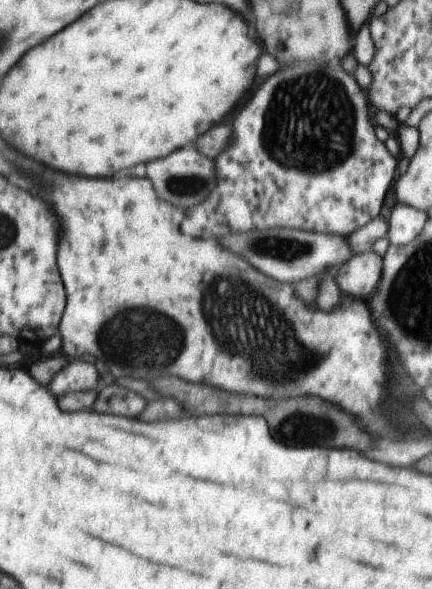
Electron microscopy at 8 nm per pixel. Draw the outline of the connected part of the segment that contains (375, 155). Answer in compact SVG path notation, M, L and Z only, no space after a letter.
M298 63L278 69L242 105L232 127L240 129L240 137L234 131L230 145L221 152L222 157L217 156L213 161L214 189L200 205L188 209L186 221L182 221L182 229L190 237L216 239L230 231L249 232L254 227L296 227L348 238L380 215L394 179L396 159L376 137L366 95L346 71L334 71L318 63Z

